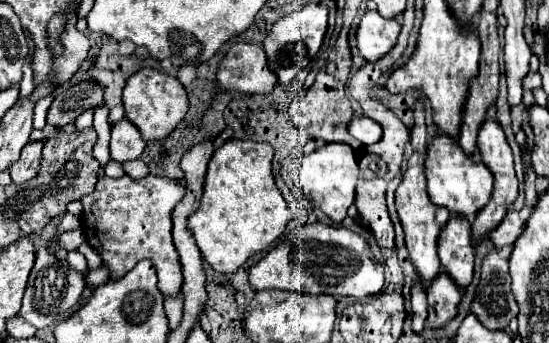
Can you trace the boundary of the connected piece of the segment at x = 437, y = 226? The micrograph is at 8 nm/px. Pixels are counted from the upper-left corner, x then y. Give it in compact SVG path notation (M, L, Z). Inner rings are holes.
M418 99L414 105L414 127L410 131L410 145L412 145L414 153L408 157L406 171L396 189L396 209L400 215L402 227L404 227L408 255L410 255L412 263L416 265L416 271L418 271L422 283L430 285L430 281L438 275L438 269L440 269L440 259L436 253L436 239L450 215L442 207L434 207L434 203L428 199L428 193L426 193L426 177L424 177L426 139L428 139L428 131L426 131L426 121L424 121L424 101Z

